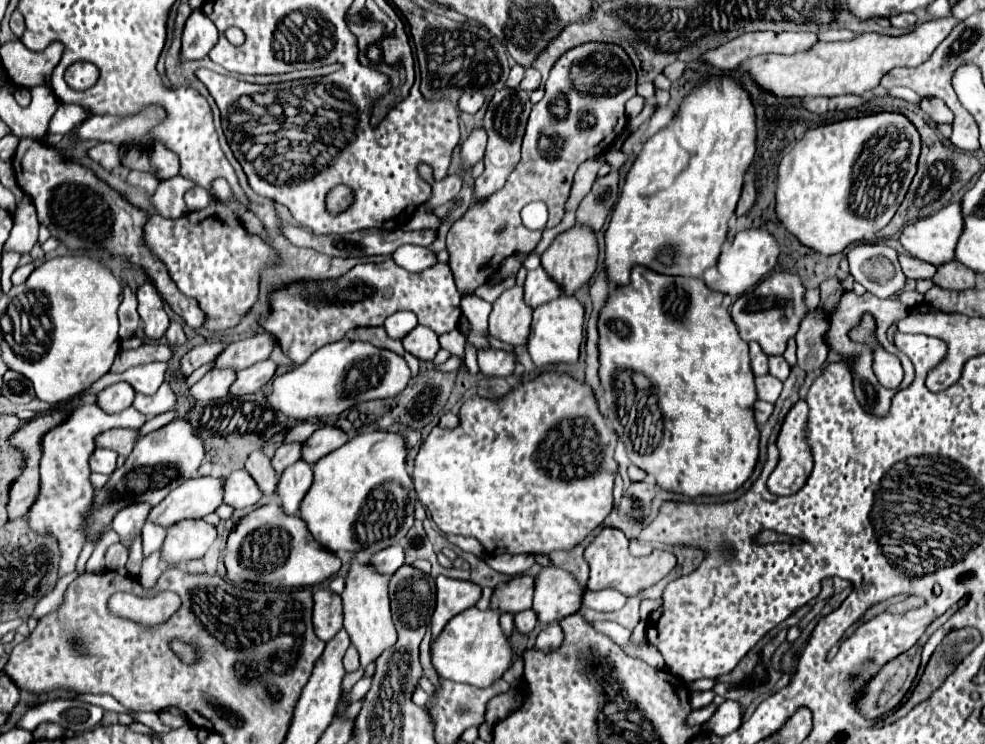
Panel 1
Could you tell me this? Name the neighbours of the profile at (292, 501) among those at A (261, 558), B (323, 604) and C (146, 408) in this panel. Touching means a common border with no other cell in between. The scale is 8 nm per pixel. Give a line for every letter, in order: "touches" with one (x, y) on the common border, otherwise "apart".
A: touches (282, 509)
B: apart
C: apart

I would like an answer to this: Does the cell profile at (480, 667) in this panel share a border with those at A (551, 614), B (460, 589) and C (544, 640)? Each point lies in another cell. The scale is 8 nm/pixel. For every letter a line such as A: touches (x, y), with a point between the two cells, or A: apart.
A: apart
B: touches (451, 618)
C: apart

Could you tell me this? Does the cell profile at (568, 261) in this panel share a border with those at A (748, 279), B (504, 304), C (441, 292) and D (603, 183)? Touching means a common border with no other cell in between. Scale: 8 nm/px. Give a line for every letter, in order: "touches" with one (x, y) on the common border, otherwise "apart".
A: apart
B: apart
C: apart
D: touches (586, 226)

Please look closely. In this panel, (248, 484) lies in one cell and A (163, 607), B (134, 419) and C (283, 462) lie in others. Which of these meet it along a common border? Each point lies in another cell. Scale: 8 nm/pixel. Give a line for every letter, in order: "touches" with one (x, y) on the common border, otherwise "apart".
A: apart
B: apart
C: apart

